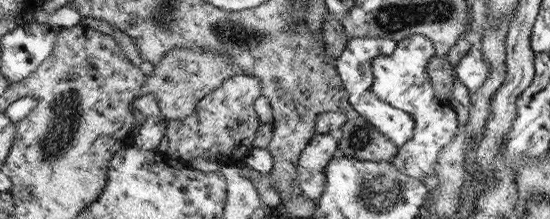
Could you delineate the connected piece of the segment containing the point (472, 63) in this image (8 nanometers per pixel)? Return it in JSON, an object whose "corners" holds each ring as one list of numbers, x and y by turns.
{"corners":[[472,46,455,65,455,72,460,82,469,90,469,94,474,94,489,77,491,64,484,58,479,46]]}

